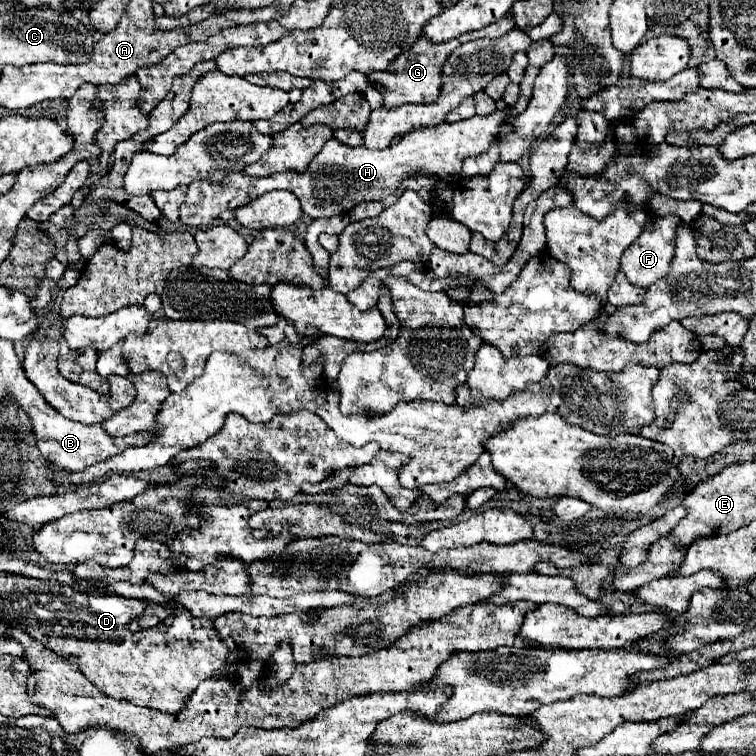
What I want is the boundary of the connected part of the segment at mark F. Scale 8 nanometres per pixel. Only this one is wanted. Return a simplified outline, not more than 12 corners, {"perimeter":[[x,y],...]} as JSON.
{"perimeter":[[675,215],[649,217],[621,269],[647,289],[675,257]]}

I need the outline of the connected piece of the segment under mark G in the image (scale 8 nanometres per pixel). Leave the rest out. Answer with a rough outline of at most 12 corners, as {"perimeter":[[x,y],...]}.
{"perimeter":[[503,17],[445,43],[419,37],[393,61],[369,73],[387,109],[431,103],[441,67],[461,43],[495,39],[515,27]]}

